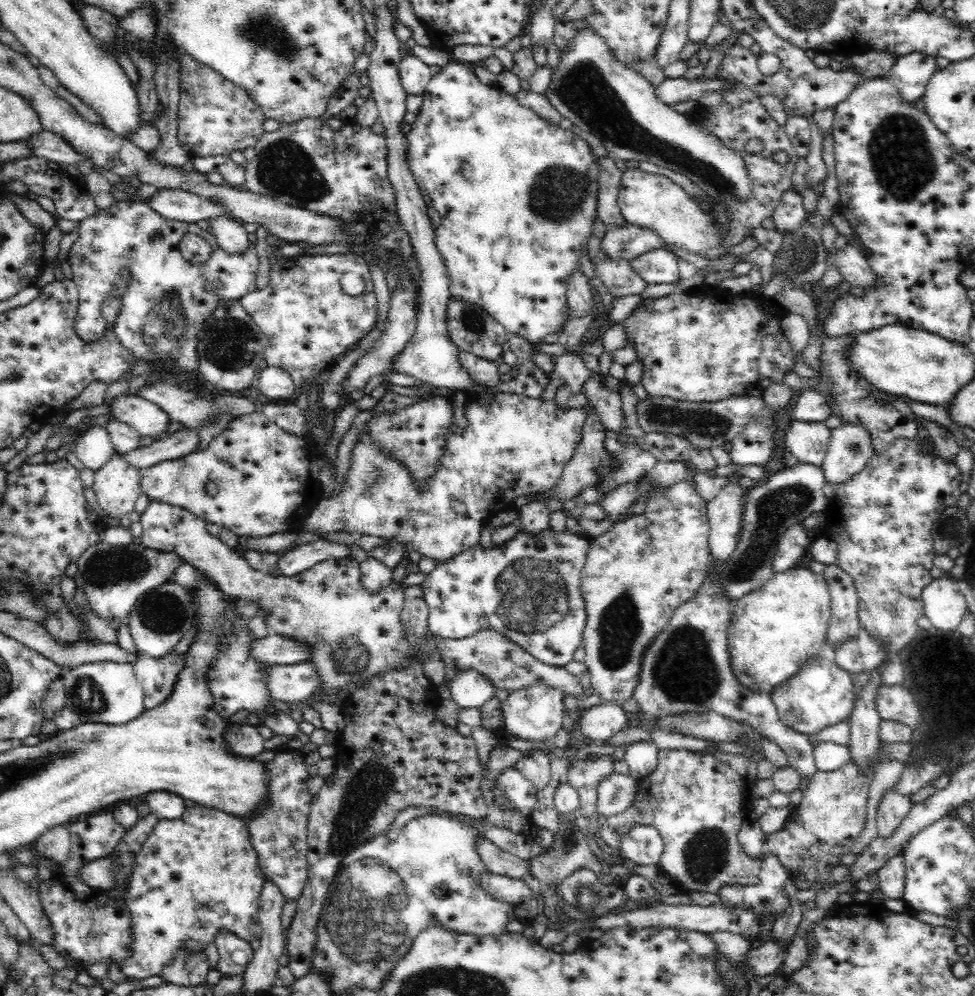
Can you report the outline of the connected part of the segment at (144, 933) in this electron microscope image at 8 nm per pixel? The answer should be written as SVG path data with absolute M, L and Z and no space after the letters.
M196 805L195 807L185 807L184 814L180 818L159 819L150 836L133 858L128 886L126 886L126 891L123 892L125 902L132 914L135 948L133 958L126 963L120 964L122 971L128 977L134 976L140 980L150 978L150 976L161 976L164 968L172 964L179 951L184 951L184 953L204 953L209 944L215 944L216 938L222 930L231 932L234 936L240 938L240 941L249 944L254 939L250 929L252 924L257 922L258 910L260 908L260 888L264 884L264 879L266 877L260 868L258 853L250 840L248 825L241 818L236 818L233 815L228 816L221 810Z

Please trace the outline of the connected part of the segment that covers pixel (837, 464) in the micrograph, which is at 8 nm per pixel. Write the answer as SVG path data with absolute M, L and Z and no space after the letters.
M842 424L831 430L823 469L825 480L842 484L864 469L872 458L871 431L864 424Z

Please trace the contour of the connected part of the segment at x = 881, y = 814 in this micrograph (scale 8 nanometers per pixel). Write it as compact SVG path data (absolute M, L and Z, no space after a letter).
M896 784L885 788L879 798L877 806L877 825L880 837L887 837L906 816L914 800L902 795Z

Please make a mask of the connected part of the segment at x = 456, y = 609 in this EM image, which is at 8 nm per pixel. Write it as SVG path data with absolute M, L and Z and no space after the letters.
M521 526L508 542L493 543L488 548L476 542L472 548L452 555L447 561L439 562L421 583L429 612L428 633L443 639L462 639L482 630L489 630L523 648L544 664L564 667L573 662L574 651L582 645L588 618L586 599L580 589L582 568L586 564L586 554L595 540L583 529L580 534L573 534L567 529L555 532L549 526L546 530L529 534Z

